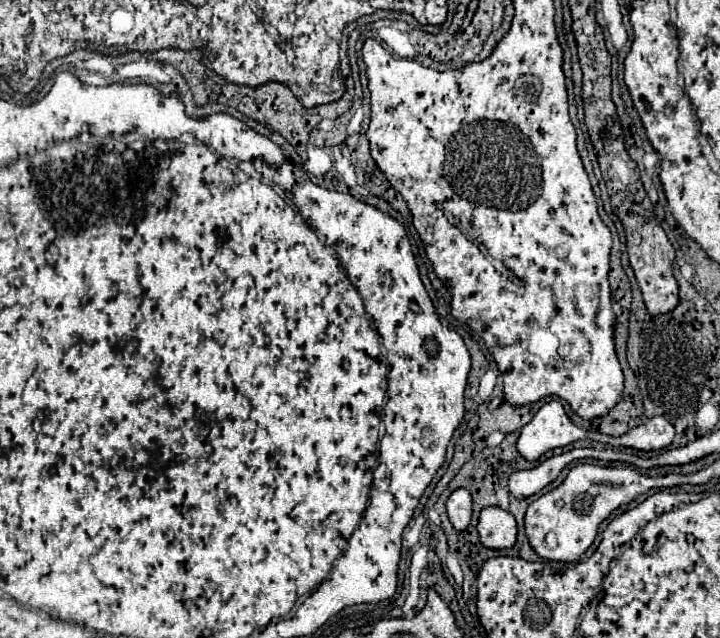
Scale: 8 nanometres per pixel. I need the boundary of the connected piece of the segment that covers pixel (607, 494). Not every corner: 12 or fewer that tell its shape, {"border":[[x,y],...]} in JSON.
{"border":[[583,463],[525,513],[533,551],[575,563],[661,481]]}

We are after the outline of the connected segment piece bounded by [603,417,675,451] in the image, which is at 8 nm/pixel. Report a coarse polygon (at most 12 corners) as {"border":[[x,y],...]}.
{"border":[[653,417],[621,437],[603,435],[613,447],[659,451],[669,447],[673,425]]}

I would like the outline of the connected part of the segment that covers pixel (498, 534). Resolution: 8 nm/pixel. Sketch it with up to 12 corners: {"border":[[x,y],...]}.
{"border":[[485,507],[477,523],[481,545],[511,549],[517,523],[509,511]]}

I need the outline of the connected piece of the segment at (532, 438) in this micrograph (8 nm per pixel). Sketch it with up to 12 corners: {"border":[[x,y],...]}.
{"border":[[559,401],[545,403],[521,429],[527,461],[585,439]]}

